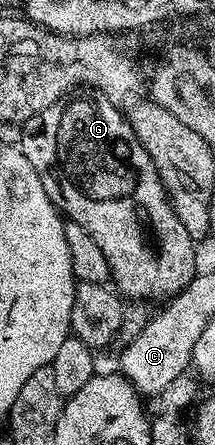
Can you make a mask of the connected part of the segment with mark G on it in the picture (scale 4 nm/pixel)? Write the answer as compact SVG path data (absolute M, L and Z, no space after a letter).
M83 88L66 94L61 100L49 104L45 112L37 112L37 116L22 123L18 147L29 164L33 164L33 172L37 172L56 210L70 221L81 224L81 228L93 236L101 252L105 252L114 289L127 300L162 303L174 298L195 279L197 239L189 236L189 232L185 232L185 224L177 220L177 212L171 207L167 189L163 187L149 152L145 152L141 140L137 140L128 115L119 110L122 109L116 103L95 90Z

